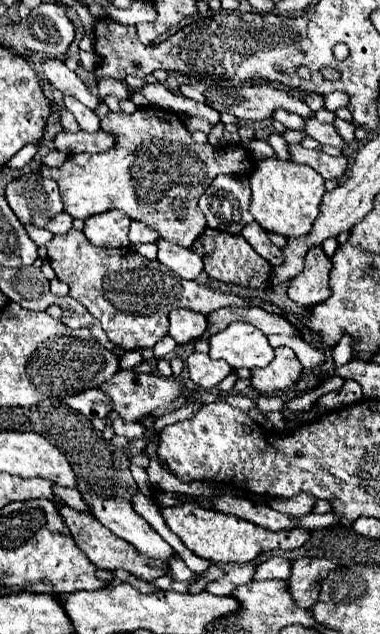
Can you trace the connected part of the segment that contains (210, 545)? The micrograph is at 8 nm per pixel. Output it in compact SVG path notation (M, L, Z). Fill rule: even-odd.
M178 503L176 507L162 509L162 517L166 525L182 539L182 543L198 557L208 559L212 563L248 563L266 551L292 551L302 547L310 539L310 531L292 529L292 531L264 531L262 527L254 527L244 519L236 519L234 515L216 513L204 509L196 503Z

